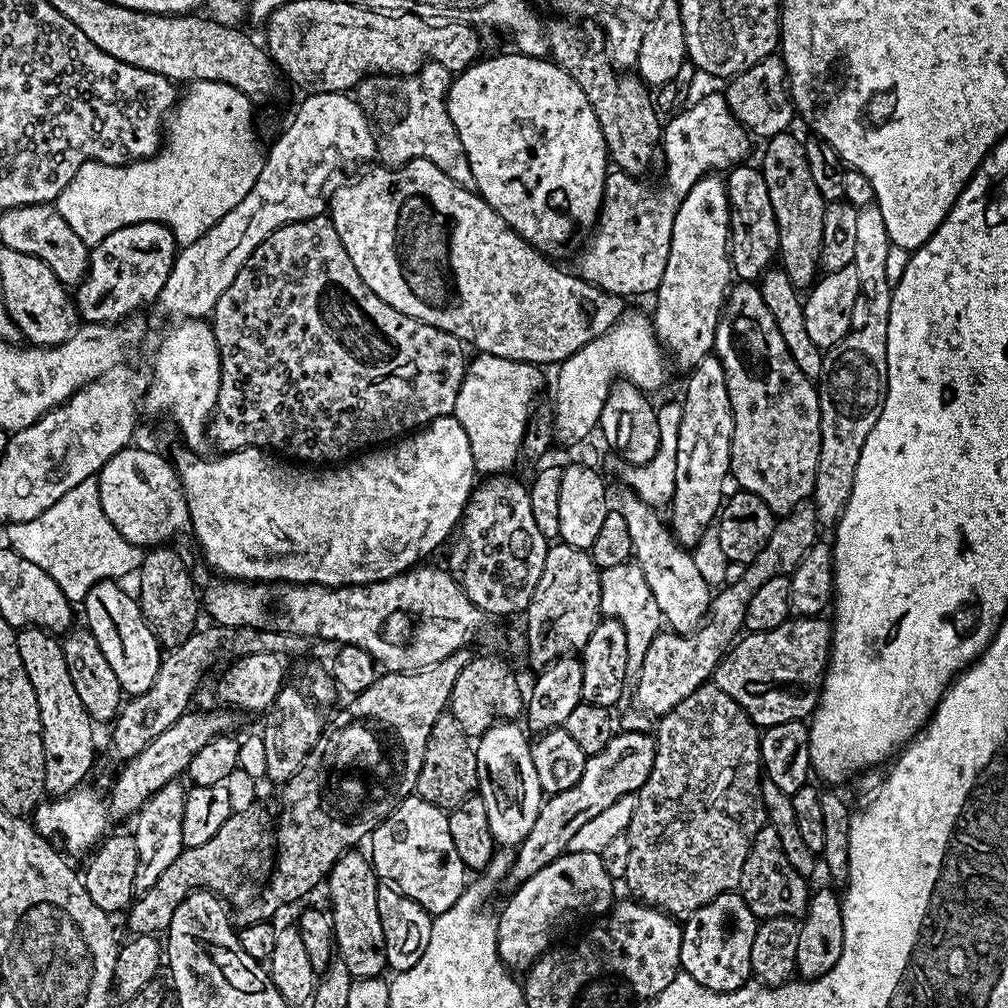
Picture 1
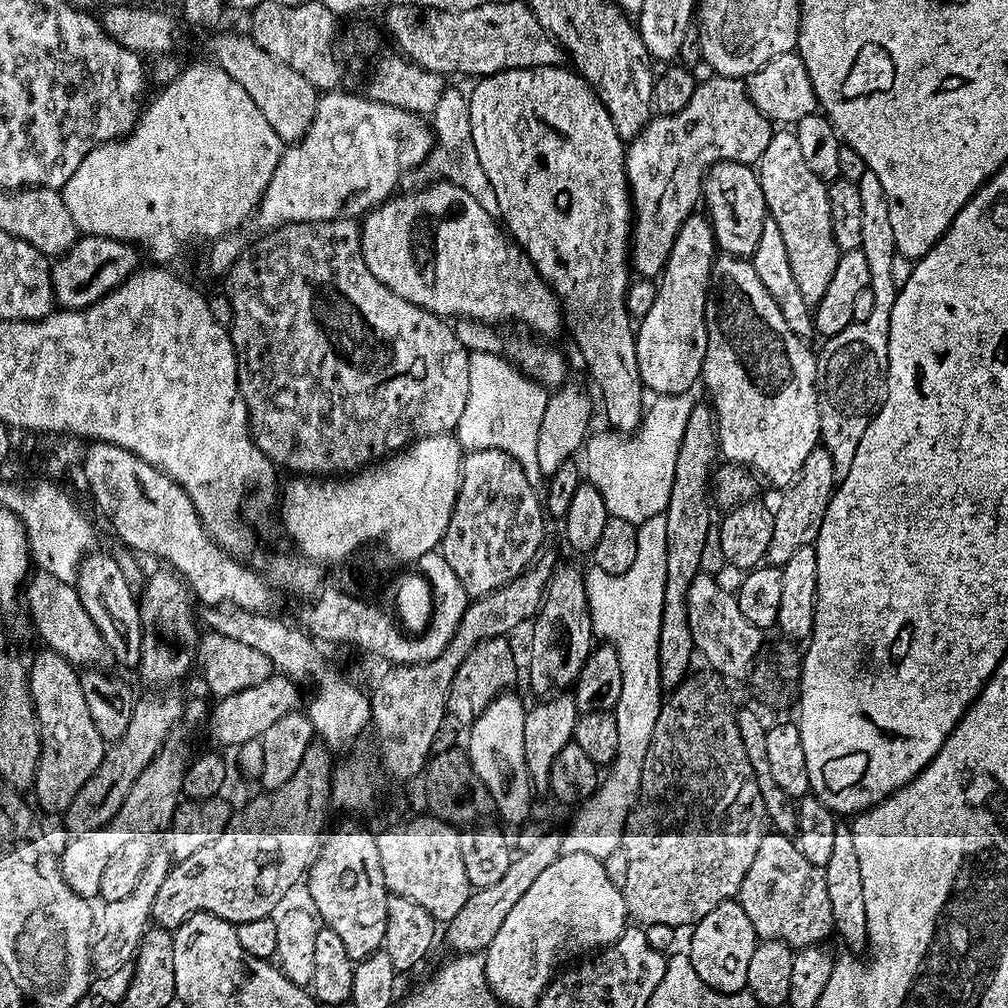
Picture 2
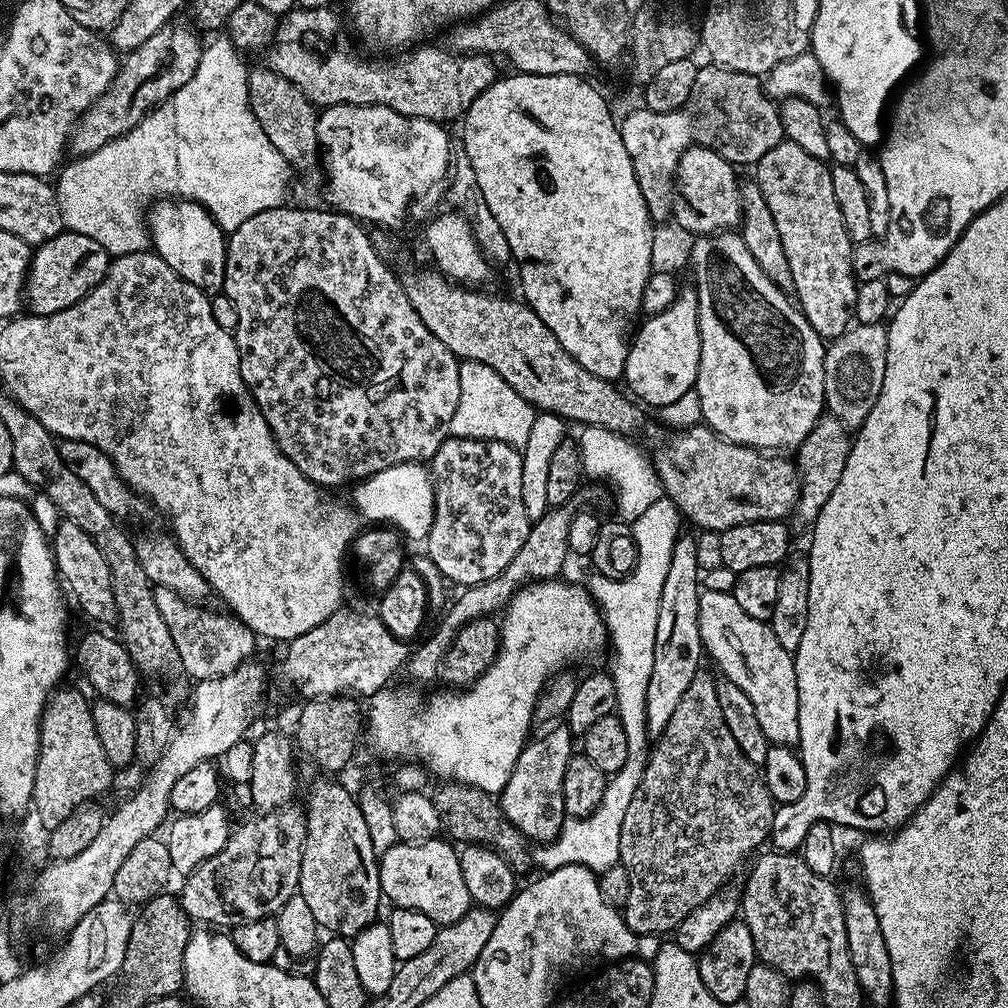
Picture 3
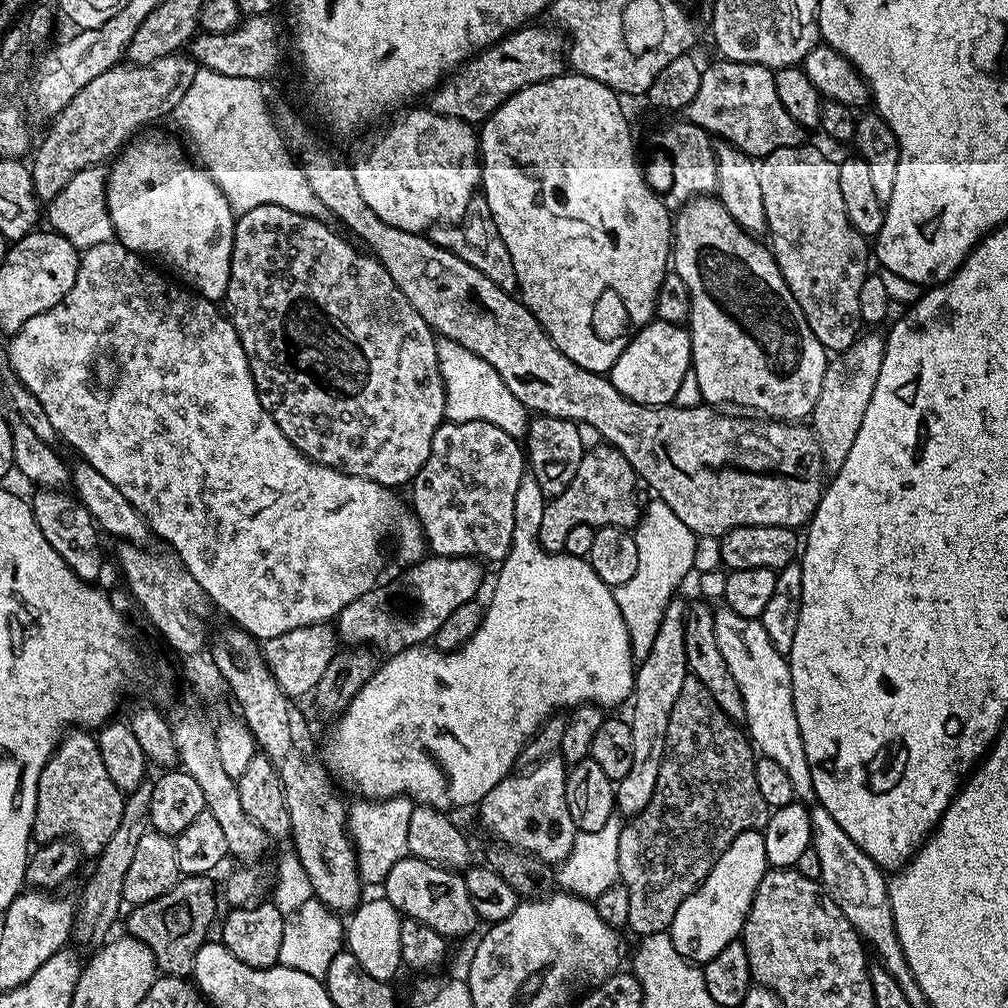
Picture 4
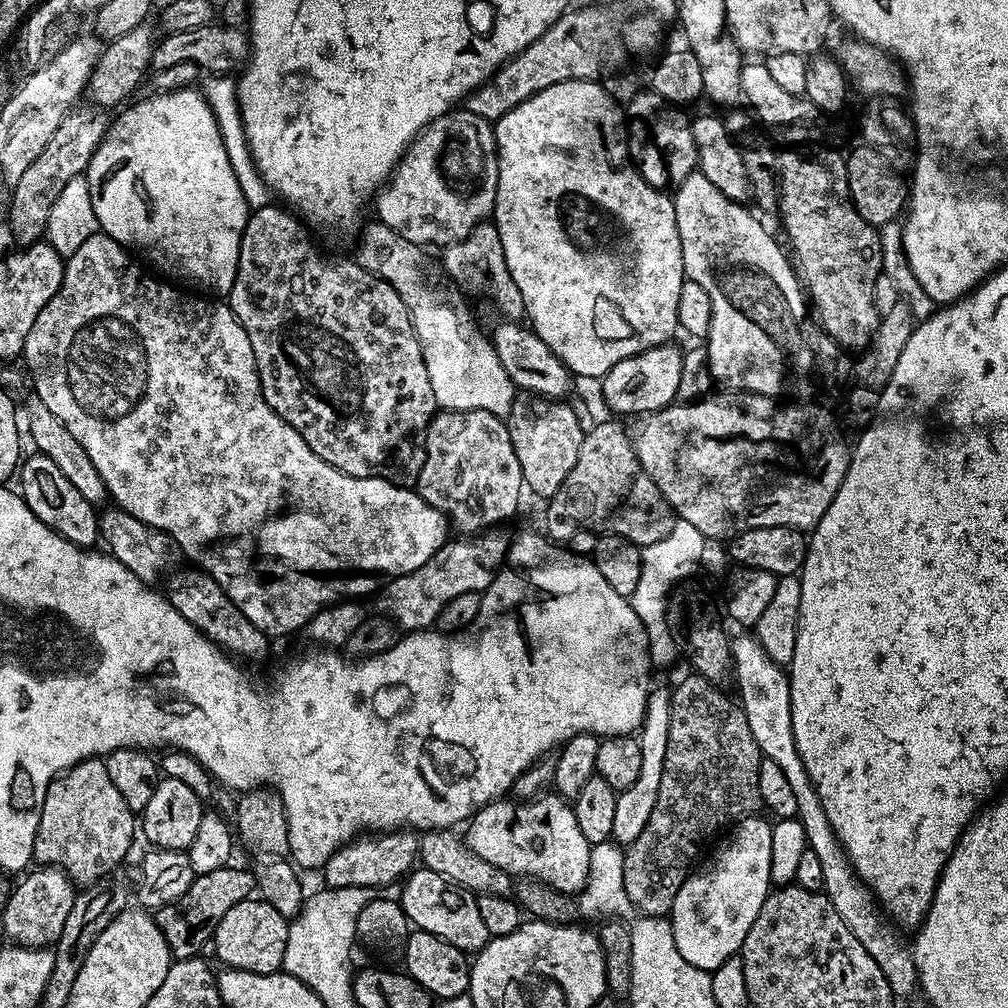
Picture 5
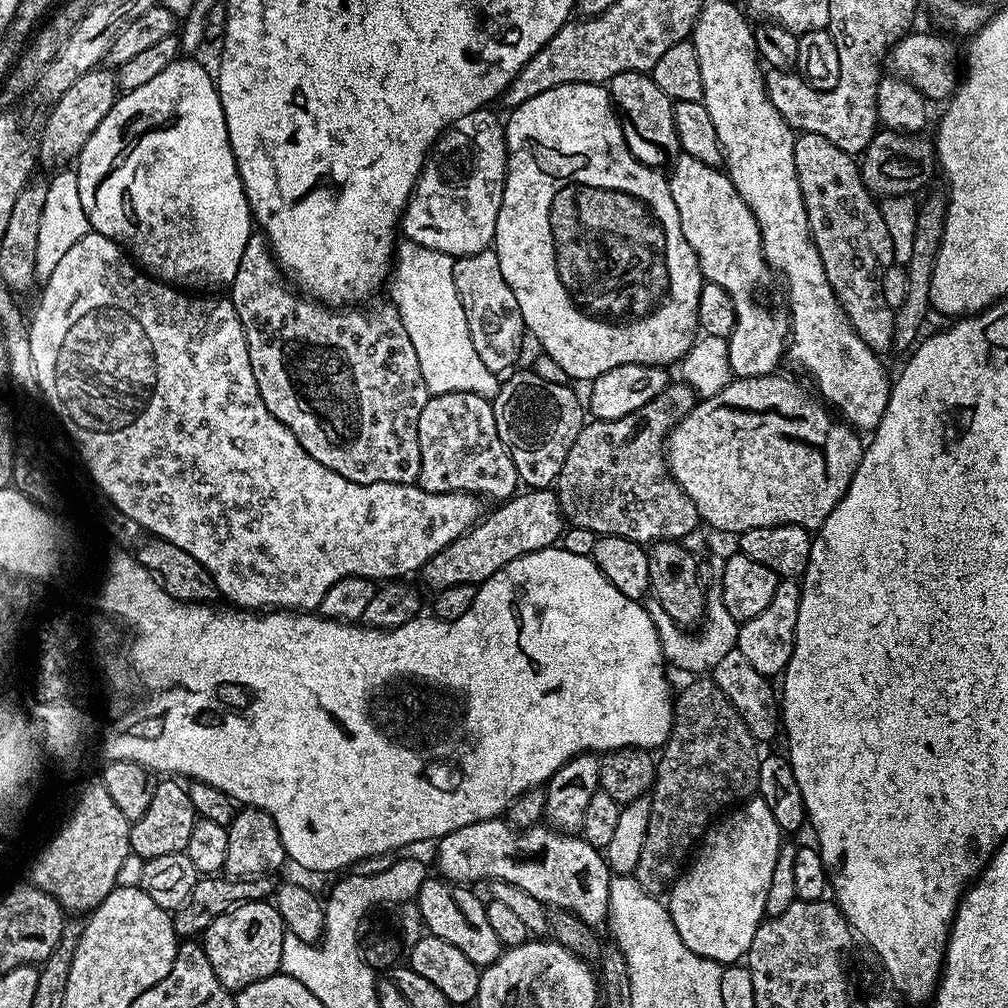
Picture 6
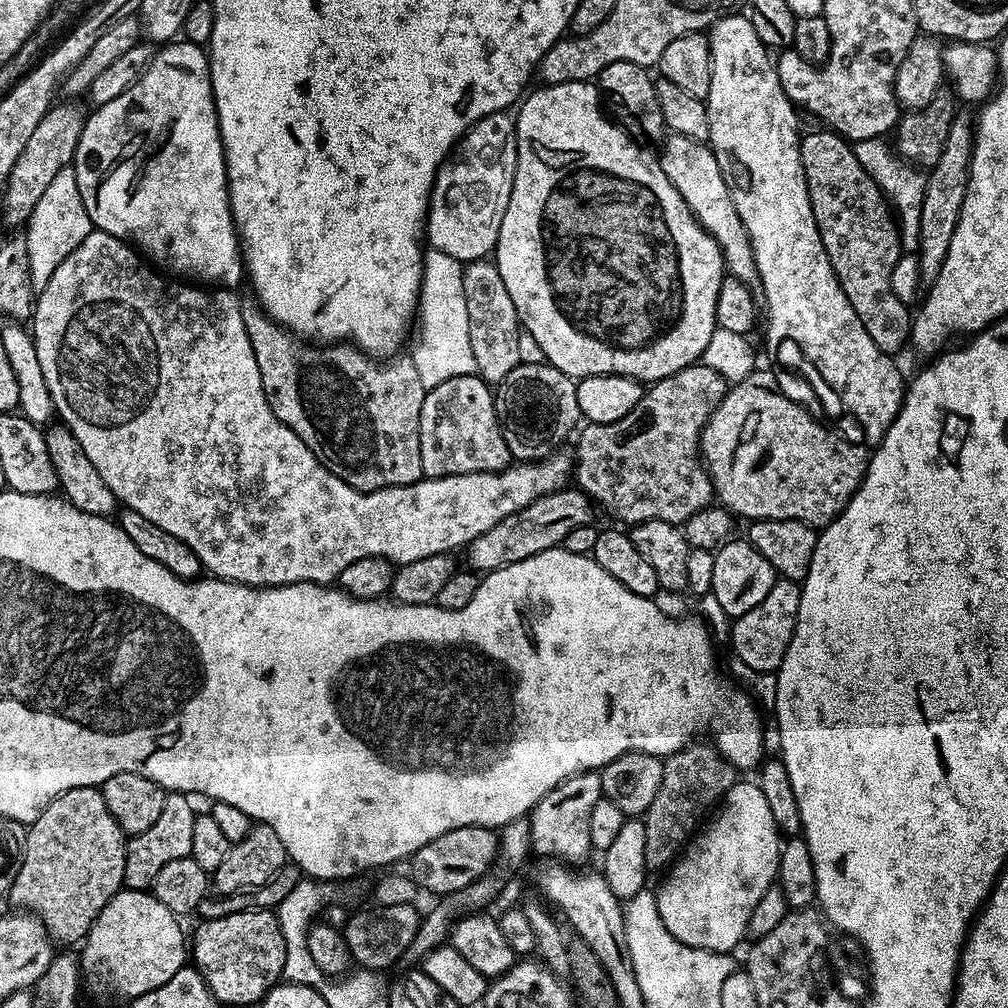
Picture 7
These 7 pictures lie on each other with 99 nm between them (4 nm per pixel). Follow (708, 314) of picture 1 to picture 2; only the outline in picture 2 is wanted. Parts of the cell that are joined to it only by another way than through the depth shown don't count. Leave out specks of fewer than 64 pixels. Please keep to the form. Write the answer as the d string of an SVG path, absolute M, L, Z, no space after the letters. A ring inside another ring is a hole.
M693 214L682 222L664 271L658 277L654 306L638 320L636 357L645 389L656 396L693 391L706 358L706 298L712 261L717 255L716 235L707 215Z

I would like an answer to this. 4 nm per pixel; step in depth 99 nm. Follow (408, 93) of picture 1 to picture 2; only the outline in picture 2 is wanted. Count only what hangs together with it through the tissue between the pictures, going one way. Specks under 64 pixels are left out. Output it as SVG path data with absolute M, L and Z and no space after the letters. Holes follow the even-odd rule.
M452 86L445 87L435 110L430 114L430 127L434 133L432 151L428 154L427 163L437 172L437 177L447 183L458 186L478 202L488 213L497 211L496 195L490 186L490 178L486 178L486 170L482 170L482 162L478 162L478 150L474 150L468 102L465 93L460 93Z

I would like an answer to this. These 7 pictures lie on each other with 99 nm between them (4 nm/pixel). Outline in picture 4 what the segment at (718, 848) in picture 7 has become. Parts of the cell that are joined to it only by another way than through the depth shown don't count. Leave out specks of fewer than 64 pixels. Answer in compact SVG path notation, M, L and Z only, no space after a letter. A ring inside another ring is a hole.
M746 830L738 834L738 838L726 846L722 858L714 862L708 877L684 899L682 906L678 906L678 914L674 914L670 929L678 954L697 966L718 958L718 954L743 933L754 894L768 869L763 831Z

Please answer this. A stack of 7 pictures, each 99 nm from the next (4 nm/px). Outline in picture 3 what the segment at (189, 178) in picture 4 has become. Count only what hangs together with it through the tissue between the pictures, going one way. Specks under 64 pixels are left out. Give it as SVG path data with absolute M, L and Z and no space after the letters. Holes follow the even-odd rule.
M160 198L147 209L146 223L150 233L150 244L156 255L170 266L186 282L198 286L209 294L219 293L224 287L224 263L226 262L226 234L216 224L216 219L195 200Z

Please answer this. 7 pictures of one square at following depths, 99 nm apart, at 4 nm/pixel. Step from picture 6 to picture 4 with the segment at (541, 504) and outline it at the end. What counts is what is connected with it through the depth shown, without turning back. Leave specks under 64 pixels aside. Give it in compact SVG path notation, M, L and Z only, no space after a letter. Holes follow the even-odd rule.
M425 555L419 564L405 571L408 573L404 576L404 588L416 603L409 620L388 605L387 590L377 586L371 592L362 594L362 598L354 598L354 602L350 602L350 606L346 606L335 617L334 627L339 639L348 646L371 646L385 657L396 656L407 648L427 645L438 626L442 626L442 622L446 622L446 618L450 618L450 614L454 614L462 602L470 602L481 595L479 592L484 584L484 568L481 561L470 556L450 558Z

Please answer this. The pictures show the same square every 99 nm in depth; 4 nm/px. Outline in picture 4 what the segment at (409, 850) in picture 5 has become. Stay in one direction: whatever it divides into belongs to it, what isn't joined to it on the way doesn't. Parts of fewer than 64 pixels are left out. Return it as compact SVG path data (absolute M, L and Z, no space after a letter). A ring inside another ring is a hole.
M360 796L352 804L349 803L346 810L348 833L353 839L360 878L365 885L383 885L395 863L409 855L408 826L415 805L415 801L408 796L392 796L384 800L370 800Z

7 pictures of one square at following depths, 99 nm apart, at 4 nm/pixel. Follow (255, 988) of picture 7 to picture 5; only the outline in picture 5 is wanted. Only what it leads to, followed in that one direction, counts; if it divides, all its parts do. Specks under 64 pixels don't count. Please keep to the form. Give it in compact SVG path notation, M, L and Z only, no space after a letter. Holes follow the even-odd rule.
M249 898L230 906L226 910L226 918L216 927L214 945L216 956L221 965L238 970L246 970L254 974L270 974L279 972L286 964L286 938L289 921L274 906L262 899Z

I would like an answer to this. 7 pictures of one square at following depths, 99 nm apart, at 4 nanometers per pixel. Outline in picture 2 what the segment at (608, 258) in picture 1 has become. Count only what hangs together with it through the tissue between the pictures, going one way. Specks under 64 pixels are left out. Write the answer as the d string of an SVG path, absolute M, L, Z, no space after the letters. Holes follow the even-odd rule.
M715 74L709 75L709 80L701 79L696 85L696 89L692 93L690 100L686 106L678 113L671 113L669 116L657 115L649 120L648 124L642 132L632 139L627 145L624 153L624 172L628 175L628 194L632 201L632 223L630 225L630 264L633 269L636 268L641 277L656 278L664 271L664 263L668 260L670 250L674 246L674 238L678 238L678 230L682 226L682 222L686 222L686 218L693 215L692 208L701 203L702 200L702 185L704 183L704 174L708 169L712 168L720 160L729 160L730 162L738 162L739 164L755 165L762 158L762 153L766 151L766 146L770 146L770 138L774 131L772 121L762 115L758 110L758 106L754 106L754 102L750 102L746 91L746 84L743 79L734 76L718 76Z

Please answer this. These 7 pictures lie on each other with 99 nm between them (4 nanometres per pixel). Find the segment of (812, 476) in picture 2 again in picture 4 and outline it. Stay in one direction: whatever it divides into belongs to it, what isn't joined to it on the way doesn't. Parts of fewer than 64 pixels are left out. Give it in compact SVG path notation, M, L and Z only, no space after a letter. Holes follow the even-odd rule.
M876 330L866 332L845 352L829 359L828 369L822 378L822 391L818 394L818 402L814 402L810 417L810 427L816 434L824 467L832 474L840 469L842 462L846 462L854 446L854 438L858 438L858 430L862 430L862 417L866 415L866 406L870 406L870 398L882 370L885 337L881 333L879 336Z

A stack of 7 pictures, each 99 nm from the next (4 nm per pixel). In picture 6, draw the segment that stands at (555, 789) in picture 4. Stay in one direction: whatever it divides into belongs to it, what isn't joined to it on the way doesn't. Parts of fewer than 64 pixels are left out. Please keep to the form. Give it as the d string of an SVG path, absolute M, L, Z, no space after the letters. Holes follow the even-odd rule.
M507 819L479 820L470 826L462 826L450 834L441 836L436 848L436 868L441 877L465 886L471 880L491 882L501 880L521 887L527 894L533 895L548 908L561 908L582 922L593 926L603 925L608 919L608 881L610 869L604 860L604 853L599 848L590 846L576 834L558 832L551 826L535 826L523 830L512 827Z

